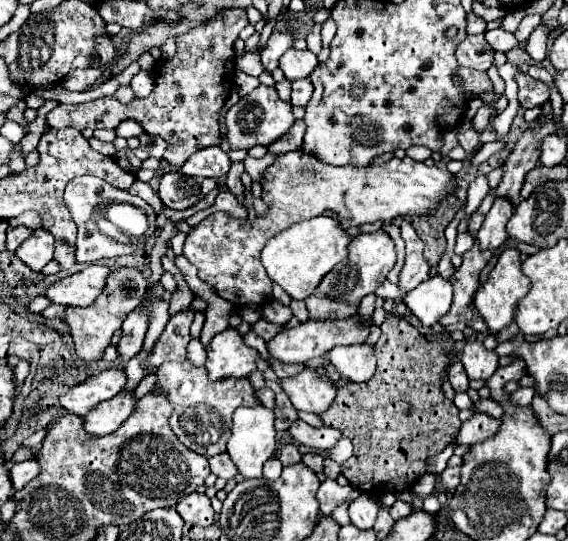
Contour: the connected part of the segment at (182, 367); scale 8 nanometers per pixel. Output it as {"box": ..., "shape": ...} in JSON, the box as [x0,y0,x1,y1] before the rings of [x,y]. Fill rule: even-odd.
{"box":[153,361,261,457],"shape":[[[189,361],[161,365],[157,369],[157,379],[159,383],[153,391],[165,391],[173,405],[173,415],[169,417],[173,433],[183,441],[185,447],[205,457],[225,453],[225,443],[231,429],[231,415],[237,407],[261,405],[249,379],[227,377],[225,381],[211,381],[205,367],[193,367]]]}

